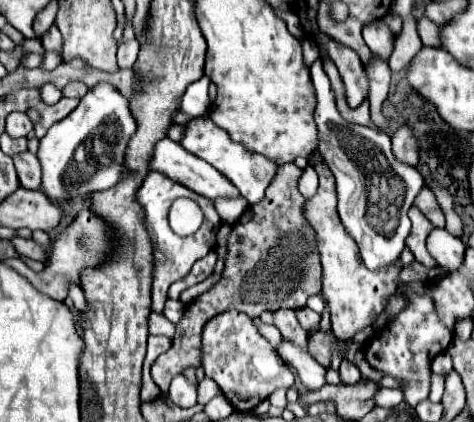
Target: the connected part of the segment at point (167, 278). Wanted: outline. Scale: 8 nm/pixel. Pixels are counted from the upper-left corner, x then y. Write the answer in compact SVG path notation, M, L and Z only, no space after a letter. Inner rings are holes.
M149 172L147 178L143 180L141 188L137 190L137 202L141 204L141 208L145 212L145 226L147 226L151 244L153 244L153 286L151 286L151 300L153 300L153 304L151 304L151 310L161 314L163 312L163 304L167 300L169 286L175 280L183 278L199 258L207 256L215 248L215 234L217 234L219 226L221 226L221 218L215 212L213 202L209 198L203 198L203 196L187 190L185 186L179 186L179 184L163 178L163 174L155 174L155 172ZM179 196L187 196L187 198L193 198L195 202L199 202L199 206L201 206L201 210L205 214L205 222L201 224L201 228L195 234L185 236L185 238L181 238L175 232L171 232L171 228L167 224L169 206Z

